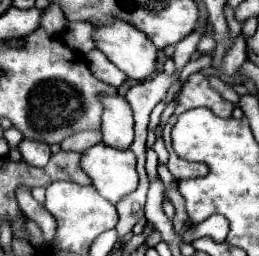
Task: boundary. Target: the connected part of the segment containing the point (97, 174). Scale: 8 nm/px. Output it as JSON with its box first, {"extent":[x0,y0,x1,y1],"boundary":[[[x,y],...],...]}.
{"extent":[82,144,138,206],"boundary":[[[96,144],[92,148],[88,148],[82,154],[82,168],[84,172],[92,178],[92,184],[96,186],[98,194],[104,196],[106,200],[110,200],[114,206],[124,200],[124,196],[128,196],[130,192],[136,190],[138,186],[138,172],[136,172],[136,156],[130,150],[116,150],[110,148],[106,144]]]}

